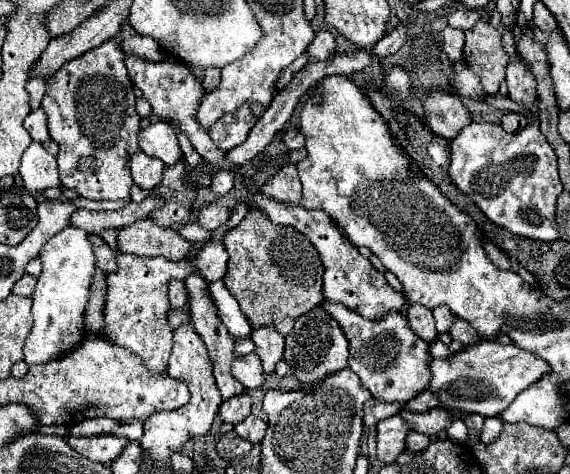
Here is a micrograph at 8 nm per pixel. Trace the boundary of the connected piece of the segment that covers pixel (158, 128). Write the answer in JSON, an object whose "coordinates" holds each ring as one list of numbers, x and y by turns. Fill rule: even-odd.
{"coordinates":[[159,120,141,130,139,134,139,146,145,154,163,160,167,166,177,164,183,158,177,134,169,122]]}

